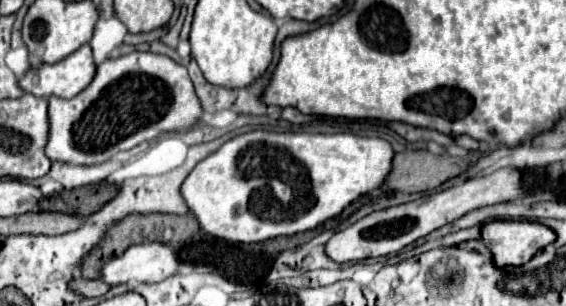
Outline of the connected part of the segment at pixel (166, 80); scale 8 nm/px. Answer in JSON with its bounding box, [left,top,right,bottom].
[45,52,201,164]

